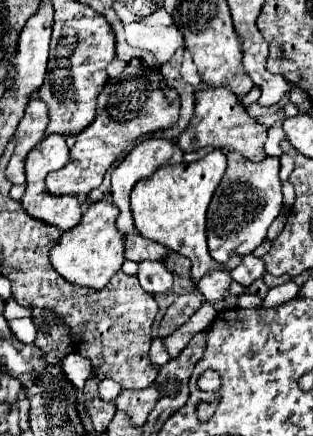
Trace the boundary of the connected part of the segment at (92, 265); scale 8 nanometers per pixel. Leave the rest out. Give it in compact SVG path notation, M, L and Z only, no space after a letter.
M104 201L92 203L82 215L80 223L64 231L60 241L52 247L52 267L70 283L90 289L102 289L124 263L124 237L122 233L116 233L116 217L118 209L114 205Z

